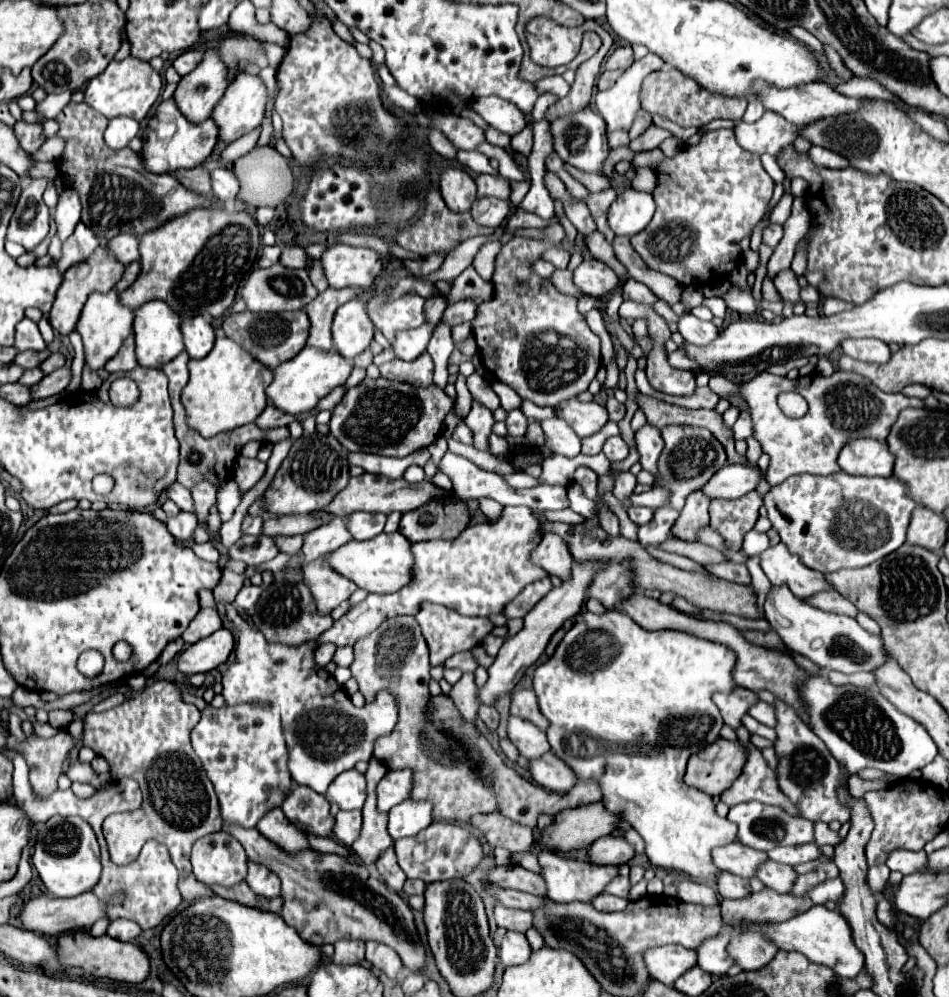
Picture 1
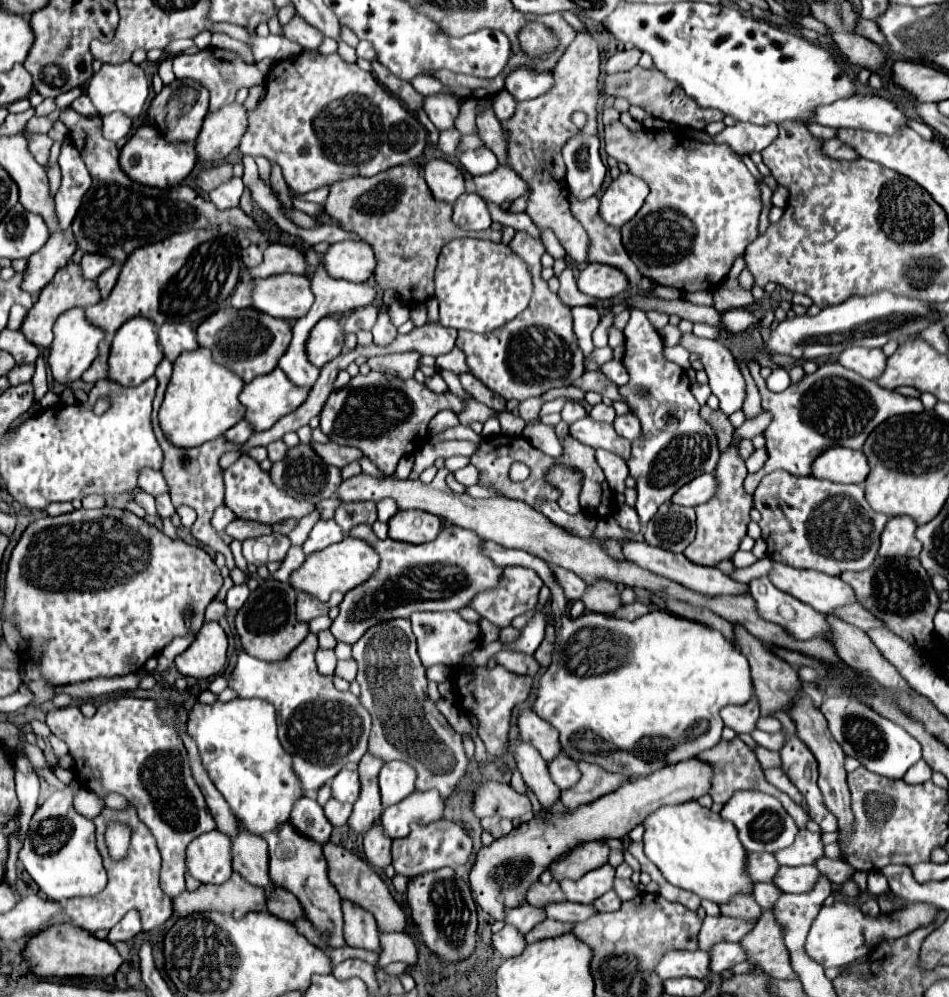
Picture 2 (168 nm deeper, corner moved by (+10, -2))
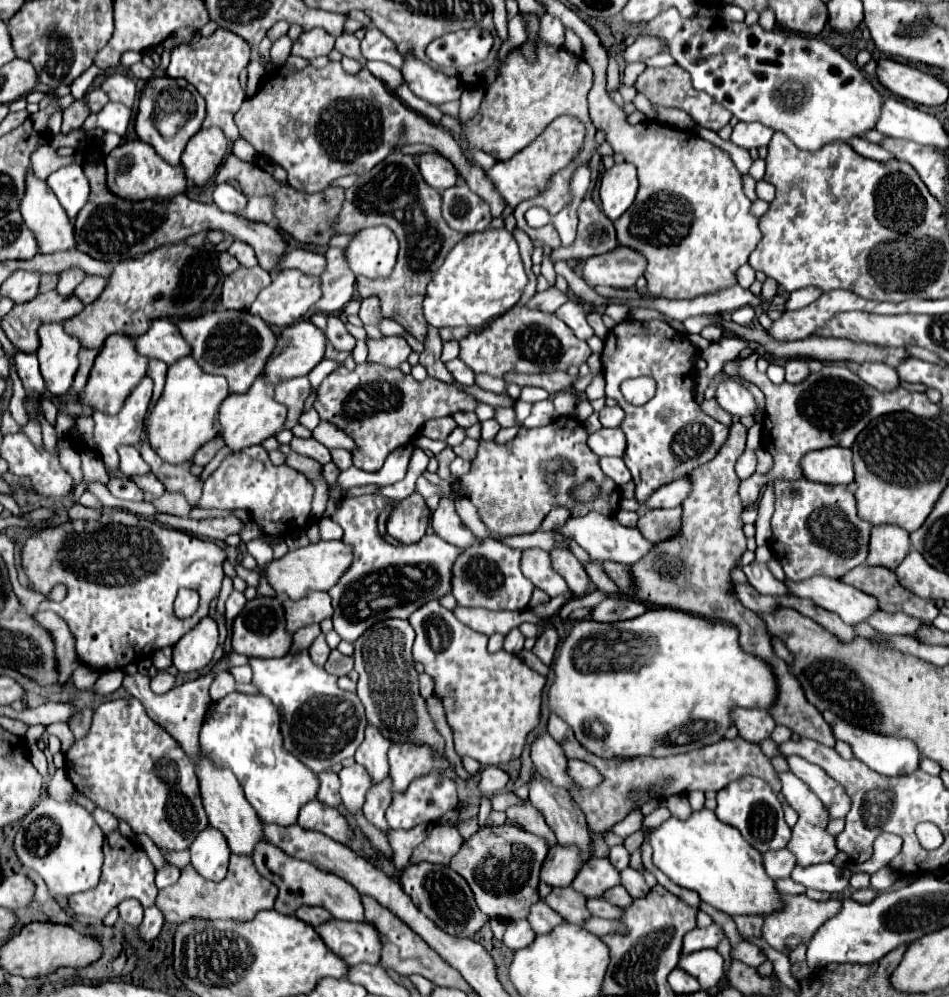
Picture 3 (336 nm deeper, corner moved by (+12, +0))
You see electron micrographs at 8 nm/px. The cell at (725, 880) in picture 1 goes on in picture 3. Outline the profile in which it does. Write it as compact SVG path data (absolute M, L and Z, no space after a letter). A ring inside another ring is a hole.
M736 915L734 923L738 927L738 931L746 937L760 937L760 929L762 929L762 915Z

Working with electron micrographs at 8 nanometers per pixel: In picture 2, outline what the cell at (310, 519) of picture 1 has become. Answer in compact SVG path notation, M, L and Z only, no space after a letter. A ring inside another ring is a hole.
M236 519L236 521L232 521L224 531L226 531L228 535L232 535L234 539L244 541L244 539L252 539L252 537L260 537L260 535L272 533L272 527L270 527L270 525L262 525L262 523L252 523L252 521Z

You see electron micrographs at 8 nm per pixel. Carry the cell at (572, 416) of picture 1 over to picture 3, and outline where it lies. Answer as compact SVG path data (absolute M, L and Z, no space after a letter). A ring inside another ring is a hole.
M600 429L588 437L588 447L598 455L610 455L610 457L622 457L626 449L626 439L622 429Z

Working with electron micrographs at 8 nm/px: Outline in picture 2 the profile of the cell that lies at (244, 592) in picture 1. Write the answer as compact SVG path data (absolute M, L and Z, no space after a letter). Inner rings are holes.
M244 583L244 585L234 585L234 587L228 591L228 595L226 595L226 605L228 605L228 609L236 609L236 611L238 611L238 609L246 603L248 595L250 595L250 589L248 589L246 583Z

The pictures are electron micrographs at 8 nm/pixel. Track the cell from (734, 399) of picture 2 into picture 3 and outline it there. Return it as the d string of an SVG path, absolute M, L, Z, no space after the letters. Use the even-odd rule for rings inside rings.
M724 377L716 383L716 401L722 409L736 417L752 415L756 407L752 393L732 377Z

